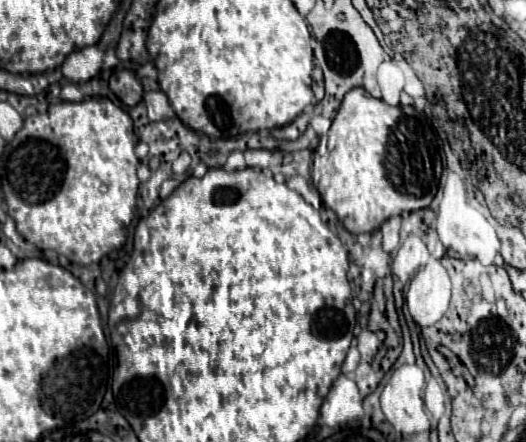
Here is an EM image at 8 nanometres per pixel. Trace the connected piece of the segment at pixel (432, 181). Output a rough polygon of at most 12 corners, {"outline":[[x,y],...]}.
{"outline":[[357,87],[313,153],[355,235],[429,207],[429,121]]}

